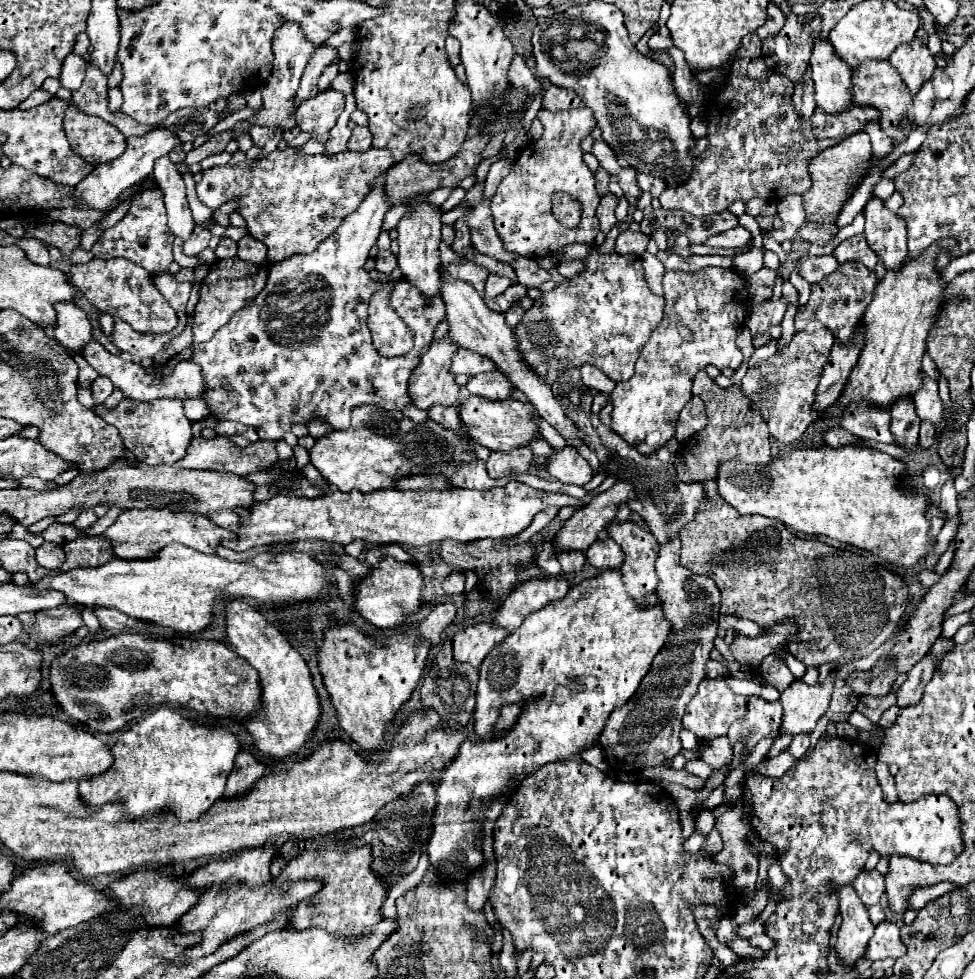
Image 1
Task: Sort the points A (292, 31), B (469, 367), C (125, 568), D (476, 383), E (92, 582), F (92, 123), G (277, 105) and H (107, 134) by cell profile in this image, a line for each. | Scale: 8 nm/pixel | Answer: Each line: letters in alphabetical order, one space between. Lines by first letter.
A G
B
C E
D
F H

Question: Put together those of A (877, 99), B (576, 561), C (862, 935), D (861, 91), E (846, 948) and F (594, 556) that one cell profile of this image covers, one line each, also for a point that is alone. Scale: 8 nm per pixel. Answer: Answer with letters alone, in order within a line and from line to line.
A D
B
C E
F

